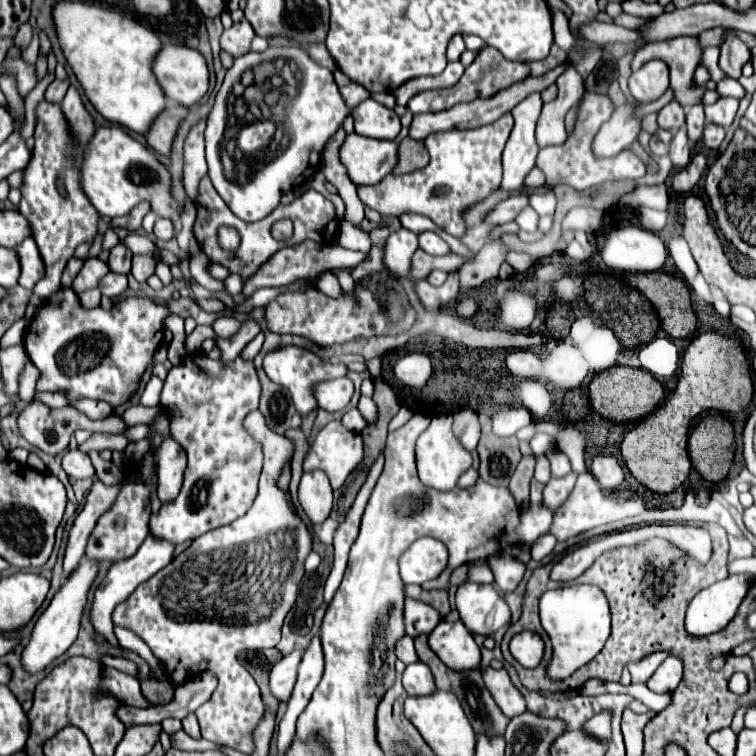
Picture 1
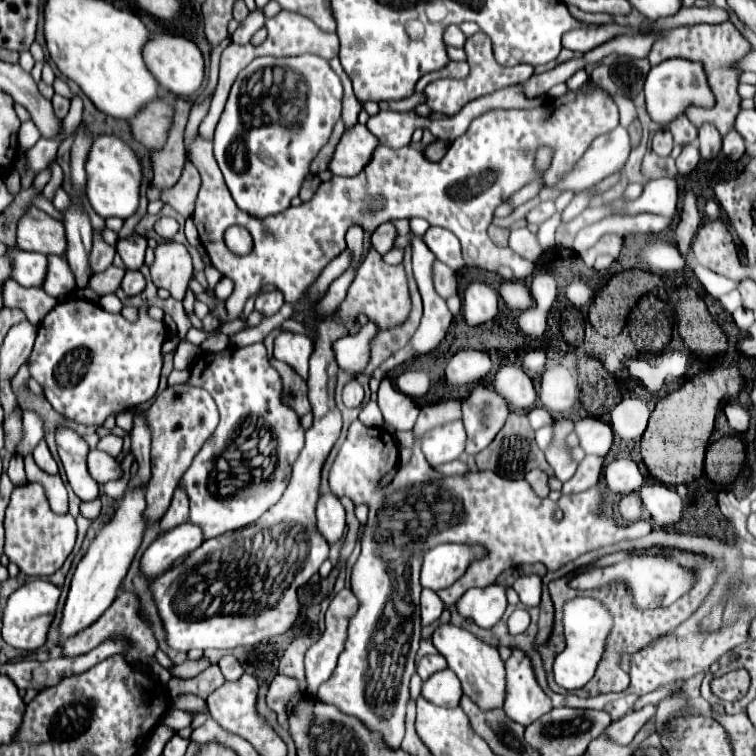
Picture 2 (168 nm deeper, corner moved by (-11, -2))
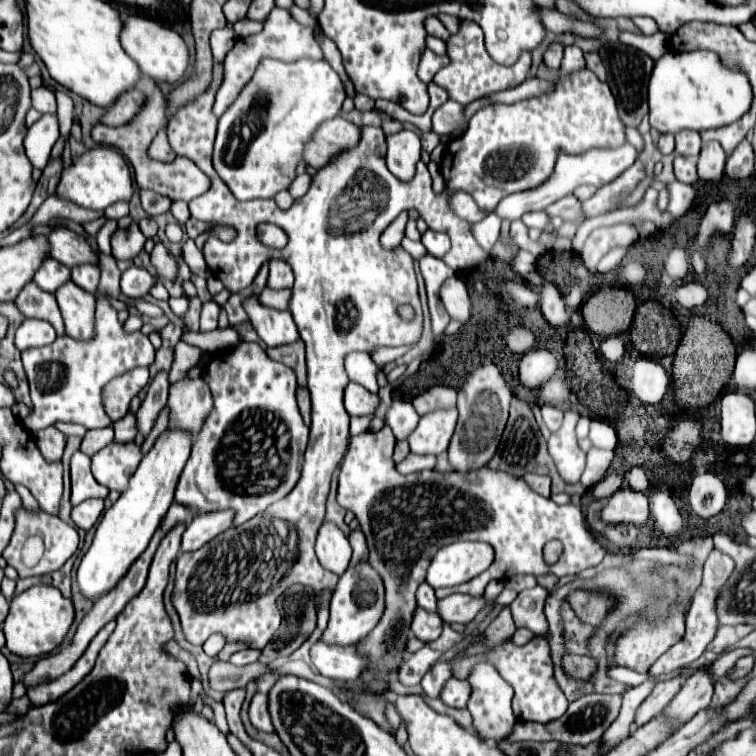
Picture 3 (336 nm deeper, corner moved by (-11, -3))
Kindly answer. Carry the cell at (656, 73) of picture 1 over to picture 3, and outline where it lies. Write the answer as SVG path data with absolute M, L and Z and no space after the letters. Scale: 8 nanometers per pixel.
M709 50L697 52L665 52L653 68L649 80L649 122L655 130L707 130L719 128L741 118L751 104L751 86L747 76L733 70L723 70L719 58Z

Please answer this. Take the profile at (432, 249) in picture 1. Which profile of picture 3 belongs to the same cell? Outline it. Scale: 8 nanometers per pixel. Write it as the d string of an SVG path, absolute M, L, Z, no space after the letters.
M427 230L421 236L421 242L427 248L427 252L433 254L433 256L437 256L437 258L443 258L449 252L449 248L451 248L451 240L449 240L449 236L445 232Z

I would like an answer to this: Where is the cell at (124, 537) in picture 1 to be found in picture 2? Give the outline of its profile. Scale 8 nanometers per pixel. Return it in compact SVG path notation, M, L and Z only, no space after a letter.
M187 383L167 387L163 393L157 395L157 399L147 409L151 433L153 433L153 445L151 445L151 471L153 477L147 485L147 517L149 523L159 521L173 497L173 491L179 483L179 477L189 469L193 457L199 453L207 437L215 431L219 423L219 411L213 401L213 397L199 387L191 387Z

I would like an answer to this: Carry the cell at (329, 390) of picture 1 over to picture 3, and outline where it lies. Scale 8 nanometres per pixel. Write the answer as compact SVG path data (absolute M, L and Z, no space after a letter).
M349 382L345 388L345 410L349 416L367 416L377 410L379 396L365 390L361 384Z

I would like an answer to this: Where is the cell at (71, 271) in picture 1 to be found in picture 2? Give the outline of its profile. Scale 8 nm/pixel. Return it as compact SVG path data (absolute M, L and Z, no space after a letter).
M93 229L93 251L89 257L91 271L97 273L111 267L113 255L115 255L115 249L103 241L103 229Z

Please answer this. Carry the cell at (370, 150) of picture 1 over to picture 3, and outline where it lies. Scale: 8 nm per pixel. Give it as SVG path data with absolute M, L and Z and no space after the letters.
M337 116L331 122L323 122L323 126L319 126L319 132L315 132L315 138L311 140L311 146L307 146L303 158L309 166L319 170L327 166L335 156L355 148L359 140L361 128Z

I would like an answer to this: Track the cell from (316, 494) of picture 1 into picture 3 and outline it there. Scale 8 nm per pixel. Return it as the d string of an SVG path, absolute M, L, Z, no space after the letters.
M325 520L321 524L319 534L317 534L315 552L317 552L321 566L335 572L337 576L341 576L349 566L349 558L351 558L349 540L343 534L343 530L333 522Z

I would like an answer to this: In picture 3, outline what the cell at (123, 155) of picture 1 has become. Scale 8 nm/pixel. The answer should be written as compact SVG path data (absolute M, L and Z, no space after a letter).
M95 146L77 160L69 168L63 170L61 182L57 186L57 194L65 200L73 200L75 204L89 210L105 210L117 202L129 202L133 196L133 180L131 170L123 154L111 146Z

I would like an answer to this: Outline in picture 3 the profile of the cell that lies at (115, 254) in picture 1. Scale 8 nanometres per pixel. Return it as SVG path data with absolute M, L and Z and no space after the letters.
M131 224L127 230L115 230L115 234L111 236L111 248L115 260L133 260L143 250L145 240L147 238L143 236L137 224Z

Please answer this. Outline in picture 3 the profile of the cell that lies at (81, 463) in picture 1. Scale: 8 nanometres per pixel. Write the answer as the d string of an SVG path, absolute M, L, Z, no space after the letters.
M111 442L93 456L91 470L99 484L107 486L109 490L123 492L127 488L129 478L137 470L141 458L143 454L135 442L127 444Z

